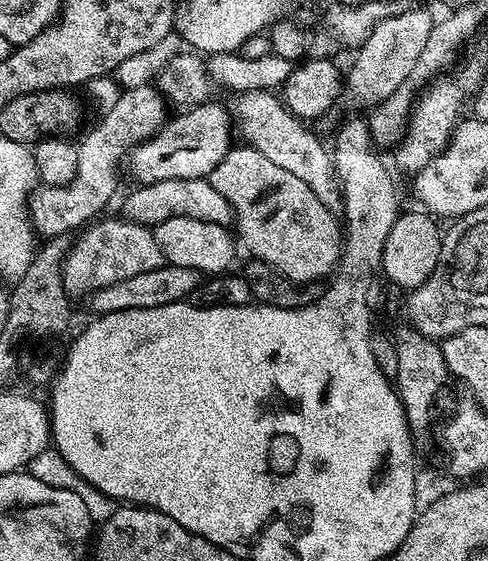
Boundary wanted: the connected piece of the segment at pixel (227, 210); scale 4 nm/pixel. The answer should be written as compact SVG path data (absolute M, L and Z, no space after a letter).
M167 179L157 183L146 183L135 188L124 199L123 218L143 227L156 228L162 221L170 221L170 217L190 217L198 221L213 223L219 227L231 228L234 223L232 206L214 185L202 179Z

